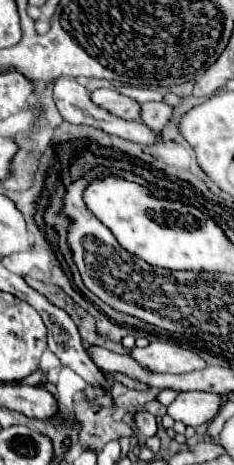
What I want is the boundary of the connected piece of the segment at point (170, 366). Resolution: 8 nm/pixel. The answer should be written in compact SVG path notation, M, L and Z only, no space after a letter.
M154 340L146 348L134 348L130 356L142 368L156 374L184 374L206 368L206 362L198 354L172 340Z

